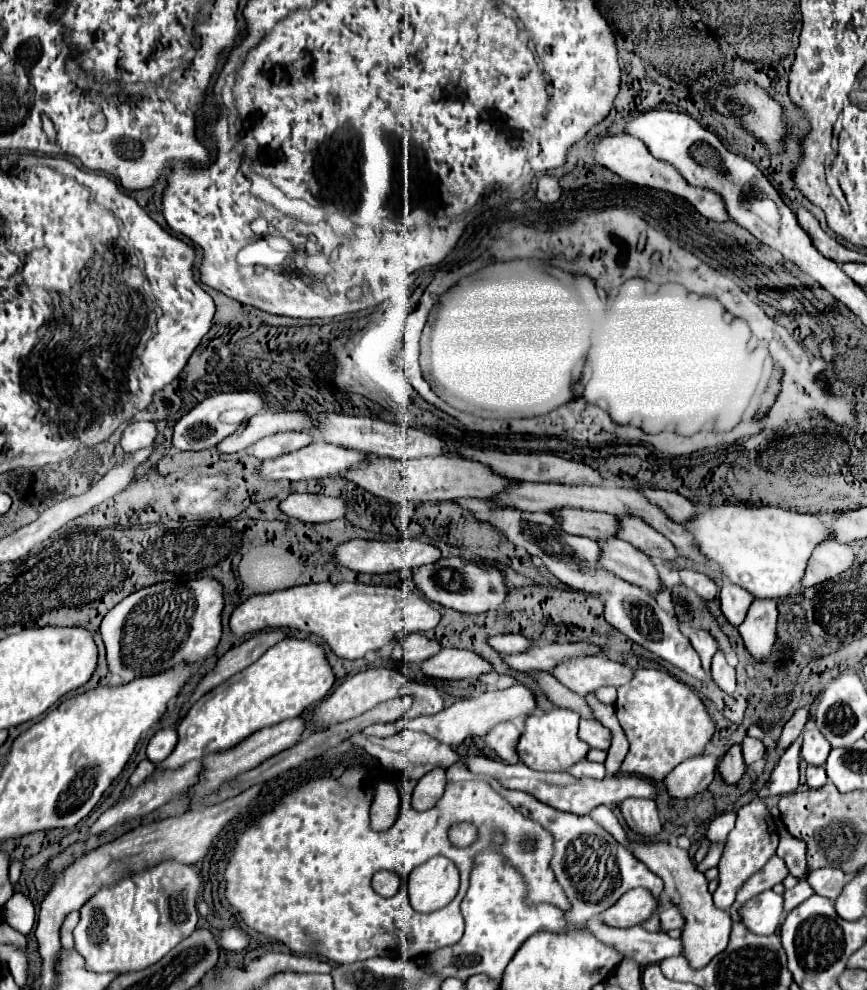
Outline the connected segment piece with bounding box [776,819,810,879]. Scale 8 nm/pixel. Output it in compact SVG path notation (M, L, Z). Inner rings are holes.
M778 819L778 829L780 829L780 845L778 845L778 857L782 857L786 861L786 867L790 871L790 875L798 877L798 879L806 879L810 869L808 869L808 861L806 861L806 843L792 837L786 827L782 825L782 821Z

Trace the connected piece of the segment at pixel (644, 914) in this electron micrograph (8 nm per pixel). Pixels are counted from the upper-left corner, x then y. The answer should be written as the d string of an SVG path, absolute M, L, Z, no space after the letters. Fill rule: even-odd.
M632 889L620 897L620 903L612 905L608 911L600 913L600 919L608 927L634 927L642 925L652 917L652 913L658 907L658 899L652 897L646 889Z

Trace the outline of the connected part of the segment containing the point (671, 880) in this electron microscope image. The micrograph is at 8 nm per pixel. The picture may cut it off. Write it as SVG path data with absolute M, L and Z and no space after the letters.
M600 805L590 813L592 819L596 819L598 825L602 825L618 843L622 843L624 847L628 847L636 859L644 861L644 865L656 873L658 877L662 877L664 881L664 893L672 899L674 905L678 905L682 909L682 915L686 919L684 931L682 931L682 941L684 941L684 957L690 961L690 965L694 969L700 969L704 965L710 963L710 959L714 959L718 953L722 953L728 945L728 935L730 935L730 913L714 907L712 903L712 895L708 893L708 879L696 871L694 863L688 857L686 849L674 847L668 841L652 841L652 843L632 843L626 835L626 831L622 829L620 821L616 819L616 815L610 811L610 807Z

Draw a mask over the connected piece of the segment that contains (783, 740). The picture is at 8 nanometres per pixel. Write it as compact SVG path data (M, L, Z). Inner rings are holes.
M798 709L792 715L792 719L784 725L780 739L776 741L776 751L778 753L782 753L782 751L786 751L790 747L790 743L802 733L802 727L804 727L806 721L808 721L808 709Z

